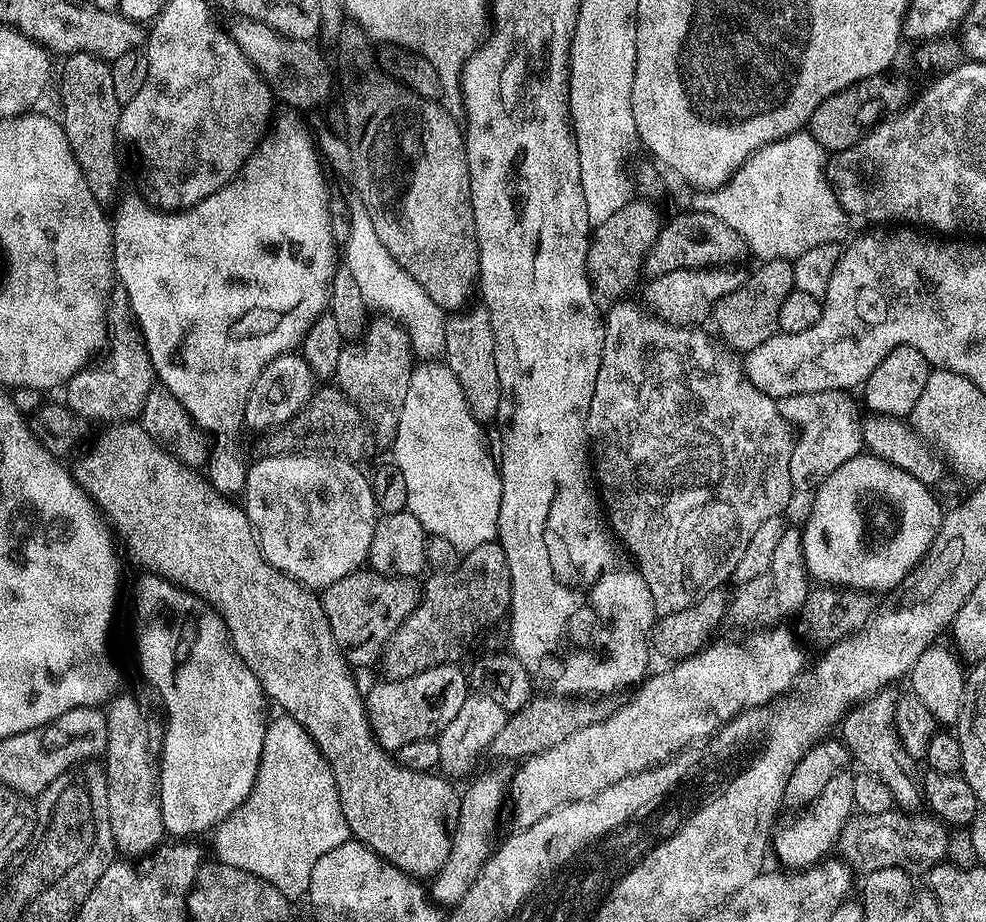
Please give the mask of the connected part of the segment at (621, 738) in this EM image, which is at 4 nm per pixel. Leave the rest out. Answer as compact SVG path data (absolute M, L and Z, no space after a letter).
M776 626L771 630L760 630L757 636L749 638L745 644L735 644L732 640L720 640L709 643L696 655L688 657L668 666L665 672L649 675L637 687L632 700L617 707L611 716L602 722L594 722L594 726L586 726L586 730L578 730L578 734L570 734L562 742L550 746L537 756L529 756L510 780L510 798L516 802L517 829L534 826L546 814L558 810L567 804L582 802L594 798L602 790L614 786L614 782L622 782L622 778L630 778L647 768L654 768L671 760L678 752L695 745L712 735L718 728L723 728L728 721L740 715L746 708L757 708L768 704L775 696L781 696L796 683L797 676L804 671L805 649L798 643L797 637L784 626Z

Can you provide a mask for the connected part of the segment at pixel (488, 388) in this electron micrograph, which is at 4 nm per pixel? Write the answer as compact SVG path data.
M477 306L473 312L461 311L447 321L444 356L448 368L458 378L462 386L462 394L466 398L466 406L470 406L470 414L482 426L491 425L500 409L500 383L498 382L498 362L494 362L494 330L488 321L488 309Z

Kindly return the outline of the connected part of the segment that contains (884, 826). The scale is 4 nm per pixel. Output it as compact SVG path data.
M893 810L886 814L853 814L838 841L845 864L861 873L901 868L913 874L927 874L946 857L949 829L931 814L909 814Z

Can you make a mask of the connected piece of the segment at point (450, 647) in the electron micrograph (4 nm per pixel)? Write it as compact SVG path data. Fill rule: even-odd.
M498 542L483 544L474 550L463 553L460 567L449 572L432 572L428 581L423 581L420 601L415 610L408 615L406 622L394 630L382 653L383 675L390 680L414 678L414 674L422 674L422 670L430 670L434 666L456 664L459 656L472 644L472 639L487 624L496 624L509 615L512 607L512 583L510 582L510 566L506 562L506 554Z

